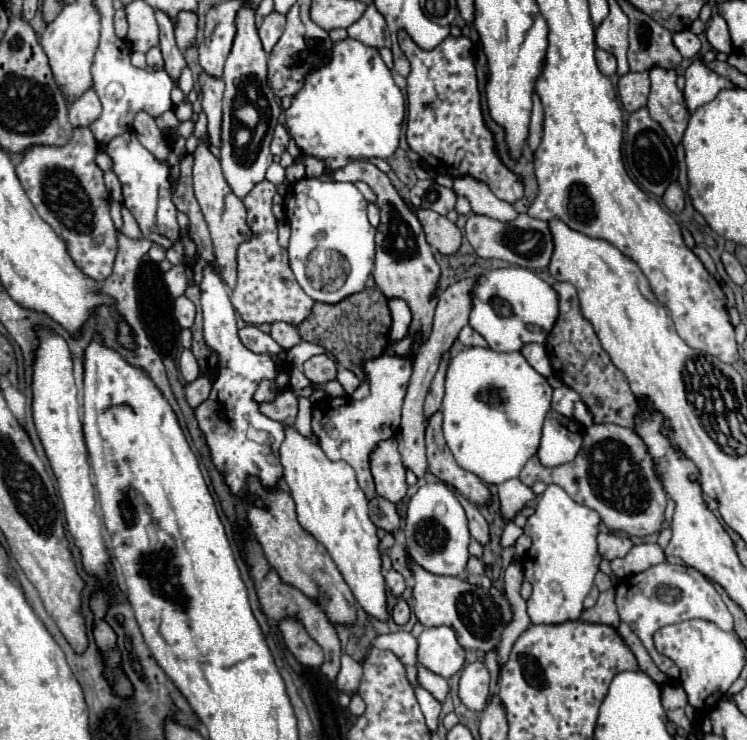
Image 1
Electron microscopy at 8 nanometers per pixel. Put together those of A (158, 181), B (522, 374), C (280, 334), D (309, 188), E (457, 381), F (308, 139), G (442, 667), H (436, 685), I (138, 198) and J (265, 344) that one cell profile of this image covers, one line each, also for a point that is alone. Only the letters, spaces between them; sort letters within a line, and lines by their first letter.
A I
B E
C
D
F
G
H
J

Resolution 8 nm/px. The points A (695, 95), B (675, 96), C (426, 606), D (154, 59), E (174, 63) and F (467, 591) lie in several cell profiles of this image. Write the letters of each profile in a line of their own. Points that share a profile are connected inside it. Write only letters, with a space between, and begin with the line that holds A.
A
B
C F
D
E

